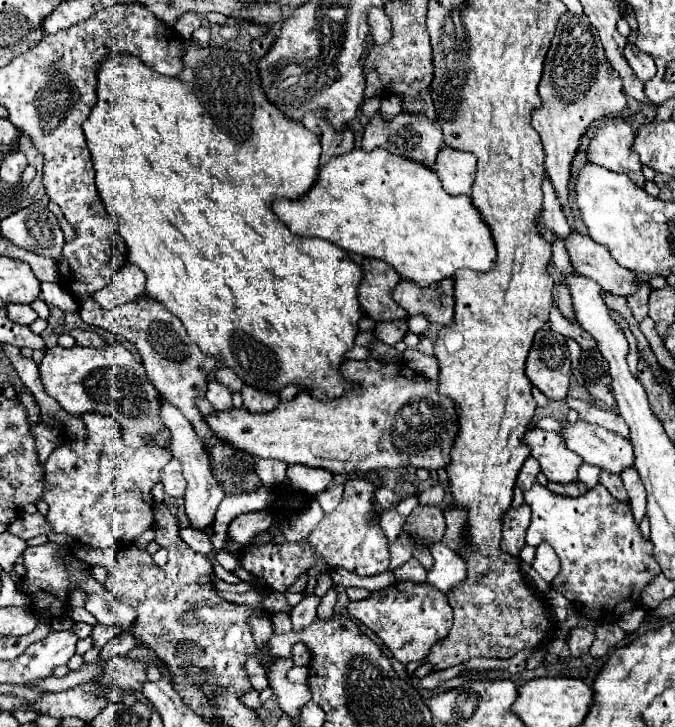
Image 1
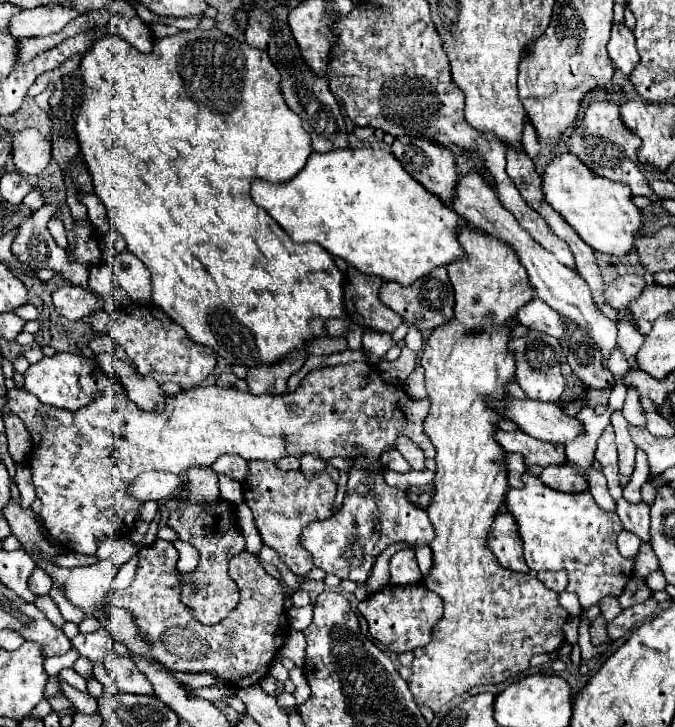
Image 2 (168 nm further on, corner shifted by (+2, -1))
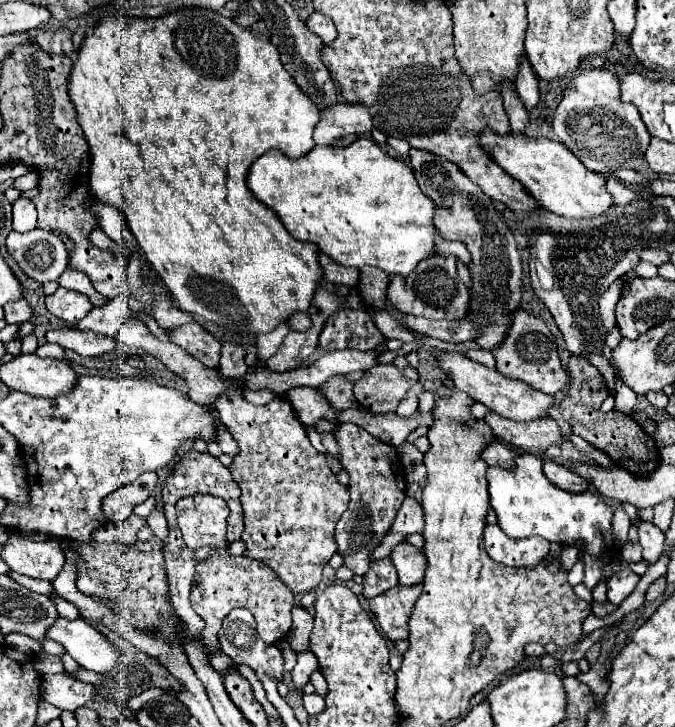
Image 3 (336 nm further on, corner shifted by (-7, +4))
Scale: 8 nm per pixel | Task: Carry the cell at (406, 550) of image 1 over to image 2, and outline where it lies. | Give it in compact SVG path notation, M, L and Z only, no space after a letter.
M394 543L394 545L390 545L384 553L378 555L376 565L374 565L374 569L372 569L372 573L370 573L368 581L366 581L366 585L370 587L370 593L380 591L380 589L388 583L388 563L390 563L390 557L392 557L396 551L406 549L406 547L408 547L408 545L404 545L404 543Z

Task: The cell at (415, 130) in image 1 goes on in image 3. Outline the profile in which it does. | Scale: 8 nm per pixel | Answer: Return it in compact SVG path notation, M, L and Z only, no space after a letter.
M411 148L409 160L413 164L415 178L425 196L437 204L435 228L445 240L459 240L471 254L471 308L469 320L479 324L477 344L483 350L495 350L513 322L513 312L521 306L521 256L517 252L511 228L503 220L495 202L483 194L483 190L467 180L467 176L451 162L437 160L431 152Z

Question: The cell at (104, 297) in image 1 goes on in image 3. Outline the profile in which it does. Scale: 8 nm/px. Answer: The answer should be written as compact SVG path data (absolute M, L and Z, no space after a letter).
M59 288L55 294L47 296L45 306L53 316L61 318L69 326L77 326L77 322L93 308L85 294L79 294L75 290L65 290L65 288Z

